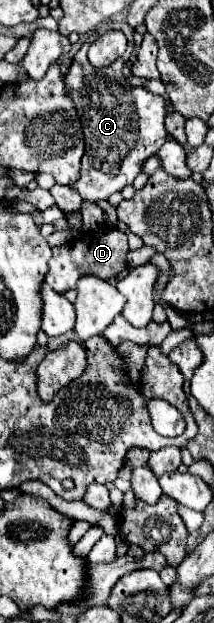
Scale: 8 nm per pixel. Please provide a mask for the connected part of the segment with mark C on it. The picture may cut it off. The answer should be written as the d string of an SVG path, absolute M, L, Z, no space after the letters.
M122 23L122 33L128 39L128 49L122 59L112 63L108 69L96 69L90 65L86 57L88 45L84 45L74 57L74 63L66 75L66 87L72 101L76 103L86 143L86 153L82 157L82 175L70 187L80 193L82 201L90 203L108 201L112 193L122 191L126 185L130 185L140 173L144 161L156 155L158 147L166 143L164 99L142 87L128 85L122 75L122 67L134 49L134 29Z

